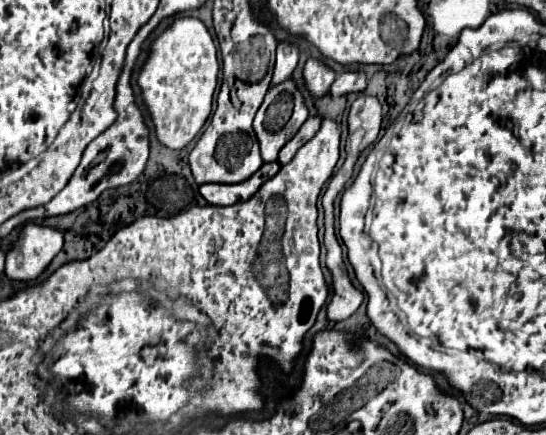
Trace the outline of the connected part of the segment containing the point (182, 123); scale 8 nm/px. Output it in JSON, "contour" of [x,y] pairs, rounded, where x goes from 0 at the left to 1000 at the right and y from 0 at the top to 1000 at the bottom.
{"contour":[[[324,39],[317,57],[299,71],[277,103],[277,131],[266,145],[251,191],[262,205],[262,228],[266,241],[273,246],[277,274],[284,283],[288,320],[306,333],[310,343],[335,343],[375,287],[383,260],[386,260],[386,228],[390,209],[397,200],[397,168],[401,168],[401,145],[397,145],[397,113],[390,103],[390,90],[379,71],[379,62],[357,44],[357,39]]]}

